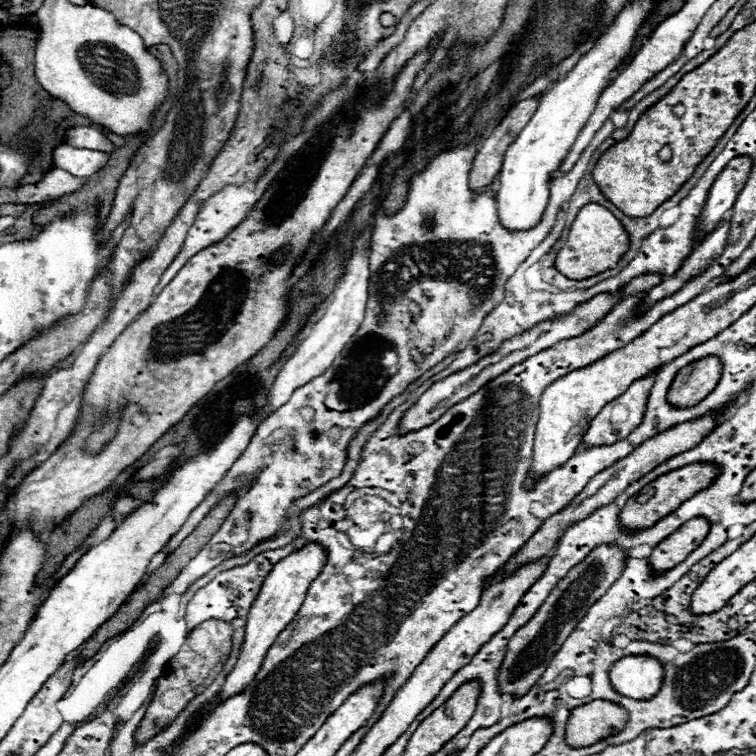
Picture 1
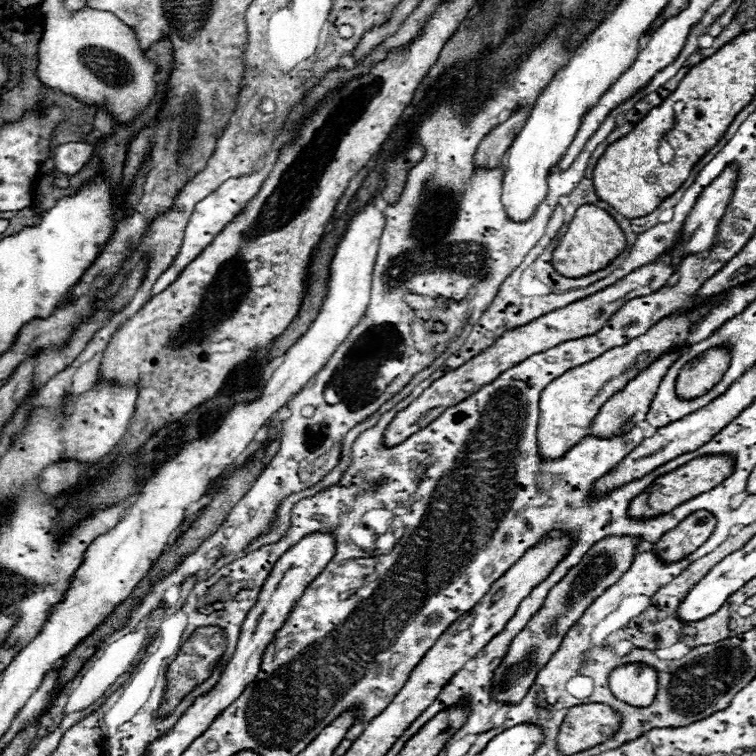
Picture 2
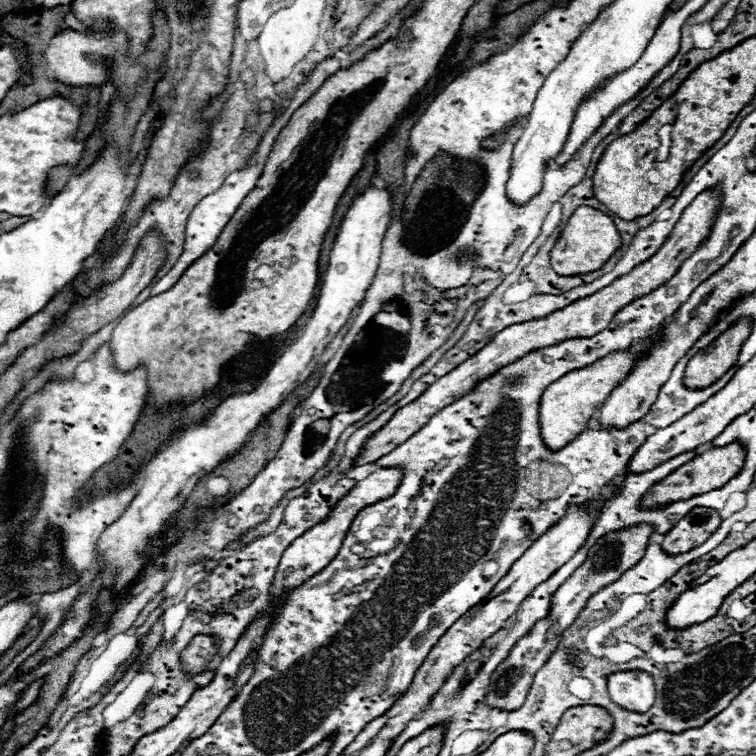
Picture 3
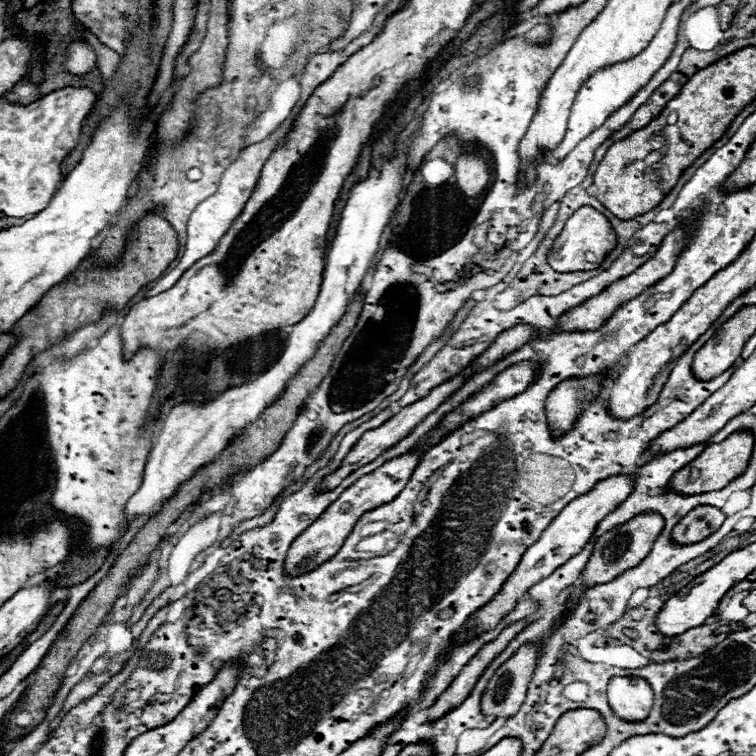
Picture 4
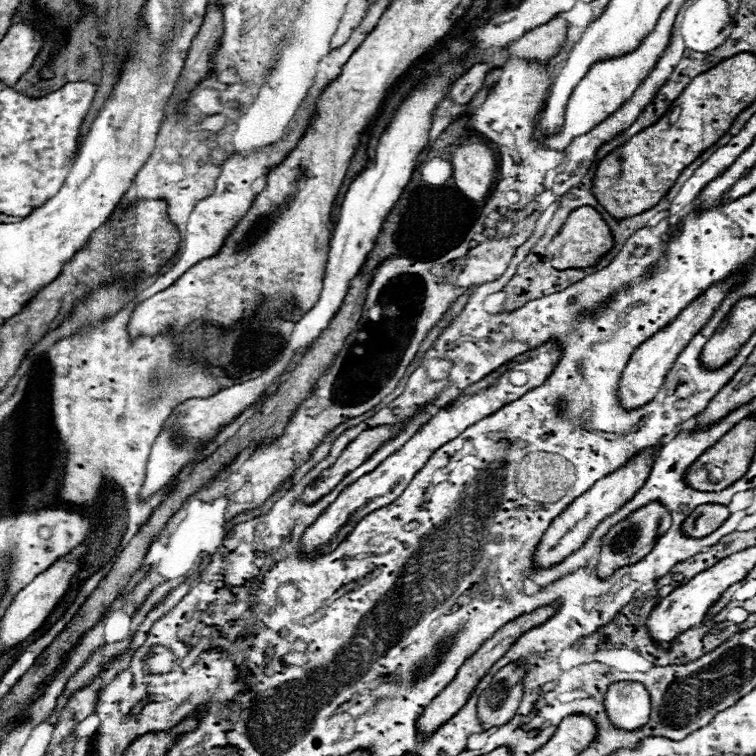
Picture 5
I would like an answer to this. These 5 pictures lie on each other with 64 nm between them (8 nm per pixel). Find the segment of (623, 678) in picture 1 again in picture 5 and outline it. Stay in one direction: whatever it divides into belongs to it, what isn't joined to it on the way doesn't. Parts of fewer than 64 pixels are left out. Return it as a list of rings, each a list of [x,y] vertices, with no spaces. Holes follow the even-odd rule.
[[[614,682],[608,688],[604,708],[616,728],[632,732],[650,720],[650,694],[638,682]]]

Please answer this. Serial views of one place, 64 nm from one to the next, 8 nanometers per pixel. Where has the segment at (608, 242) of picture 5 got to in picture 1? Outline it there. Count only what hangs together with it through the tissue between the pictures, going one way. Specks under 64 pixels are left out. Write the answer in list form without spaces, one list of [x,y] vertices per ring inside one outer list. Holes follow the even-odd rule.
[[[586,204],[576,214],[576,218],[568,230],[568,238],[566,238],[564,246],[556,254],[554,266],[566,278],[572,278],[572,280],[590,278],[608,268],[614,268],[616,262],[628,252],[628,246],[630,246],[628,232],[620,224],[620,220],[608,208],[604,208],[600,204]]]

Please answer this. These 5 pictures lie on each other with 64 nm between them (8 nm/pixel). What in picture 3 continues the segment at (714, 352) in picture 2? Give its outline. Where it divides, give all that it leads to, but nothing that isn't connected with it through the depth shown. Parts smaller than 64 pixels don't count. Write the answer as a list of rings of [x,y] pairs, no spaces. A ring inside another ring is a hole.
[[[742,318],[722,332],[710,346],[694,354],[684,372],[684,384],[688,388],[706,388],[726,374],[738,360],[742,342],[752,330],[752,320]]]

